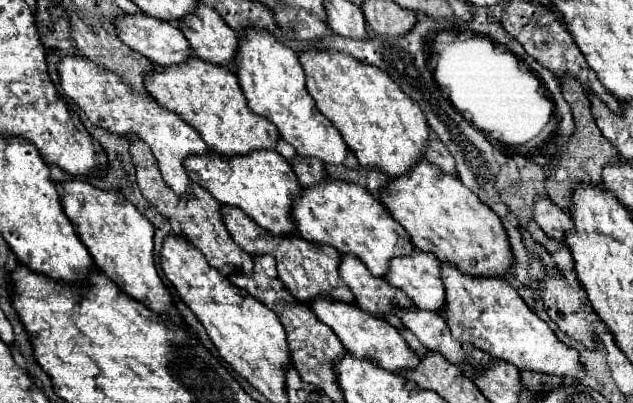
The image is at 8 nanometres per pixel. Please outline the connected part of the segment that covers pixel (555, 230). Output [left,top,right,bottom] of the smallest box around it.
[533,196,573,240]

